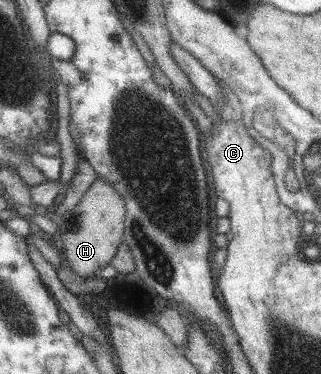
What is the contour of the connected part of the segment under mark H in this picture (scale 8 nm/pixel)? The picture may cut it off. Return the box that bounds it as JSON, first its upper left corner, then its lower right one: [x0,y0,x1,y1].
[48,178,126,277]

